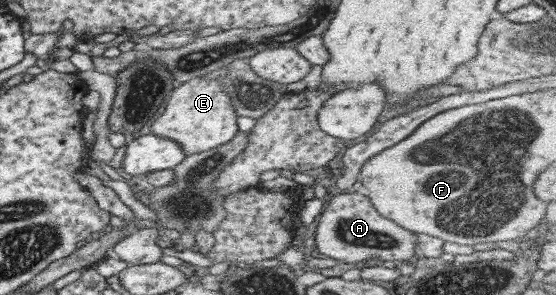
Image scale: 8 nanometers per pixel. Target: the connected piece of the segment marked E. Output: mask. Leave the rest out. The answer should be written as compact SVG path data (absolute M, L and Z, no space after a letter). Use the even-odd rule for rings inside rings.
M200 77L192 78L172 90L160 114L150 125L150 132L160 139L168 139L178 143L185 156L217 148L230 142L237 132L237 114L226 93L222 91L218 78L206 80Z

